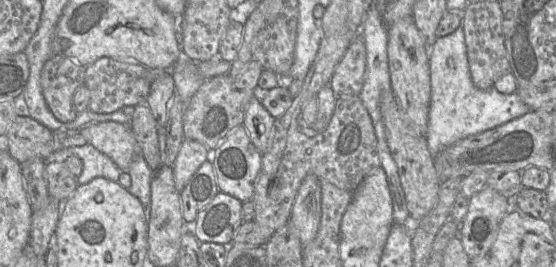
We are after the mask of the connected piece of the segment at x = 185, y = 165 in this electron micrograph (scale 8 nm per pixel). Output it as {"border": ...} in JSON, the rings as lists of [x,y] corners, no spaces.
{"border":[[[184,139],[173,165],[175,188],[180,193],[197,169],[210,159],[211,151],[201,142]]]}

